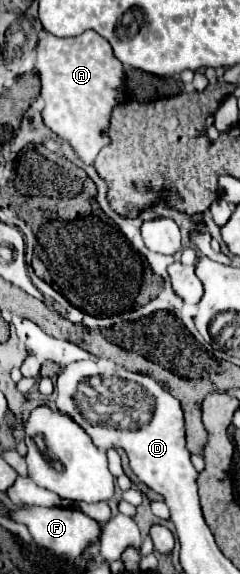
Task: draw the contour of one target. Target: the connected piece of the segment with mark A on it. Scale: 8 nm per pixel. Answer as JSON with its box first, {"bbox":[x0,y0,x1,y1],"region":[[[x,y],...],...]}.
{"bbox":[35,31,125,163],"region":[[[83,31],[81,35],[67,37],[67,39],[59,39],[59,37],[49,33],[49,35],[39,39],[35,69],[39,71],[41,97],[45,101],[45,107],[43,107],[45,125],[55,135],[67,139],[85,163],[93,163],[97,153],[101,151],[101,147],[109,143],[109,137],[105,135],[105,129],[109,123],[109,113],[117,103],[121,103],[125,99],[121,61],[113,55],[111,45],[101,35],[97,35],[95,31]]]}

